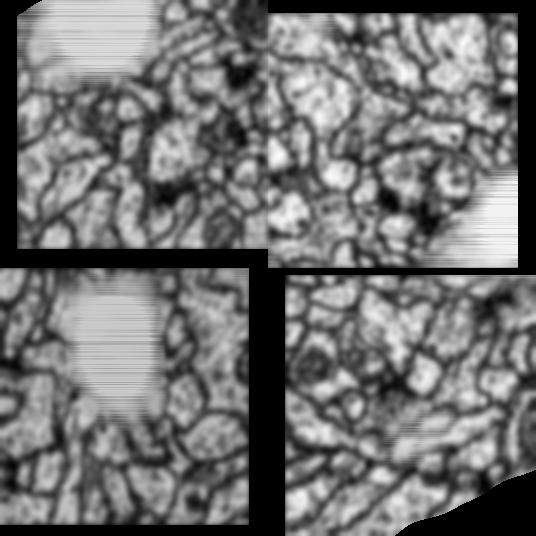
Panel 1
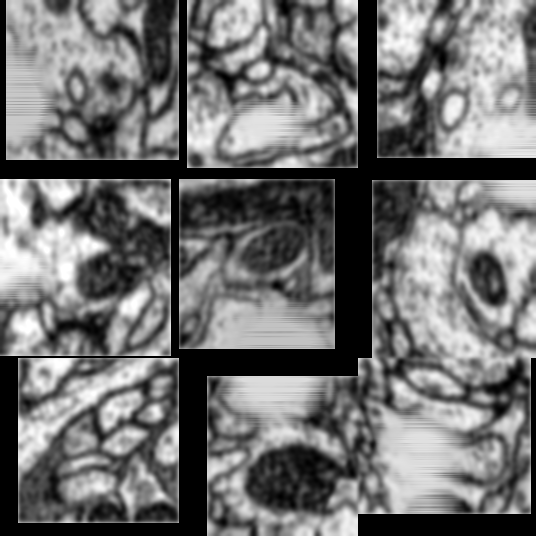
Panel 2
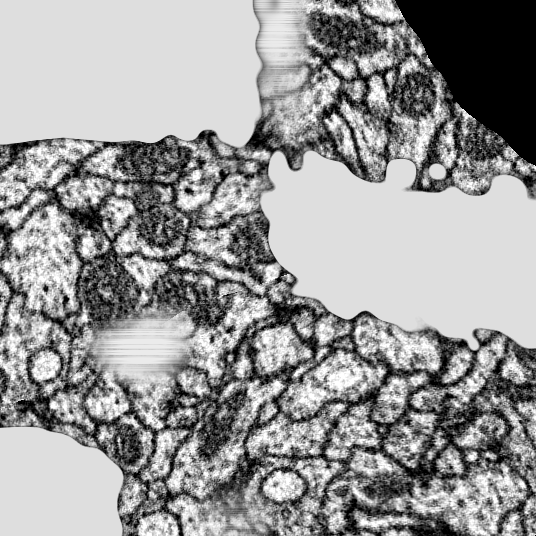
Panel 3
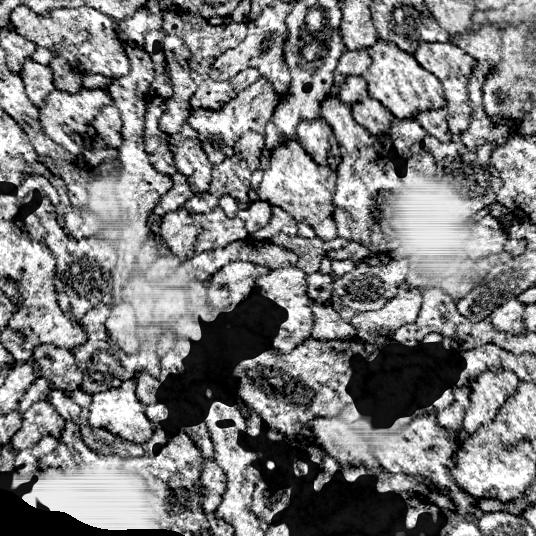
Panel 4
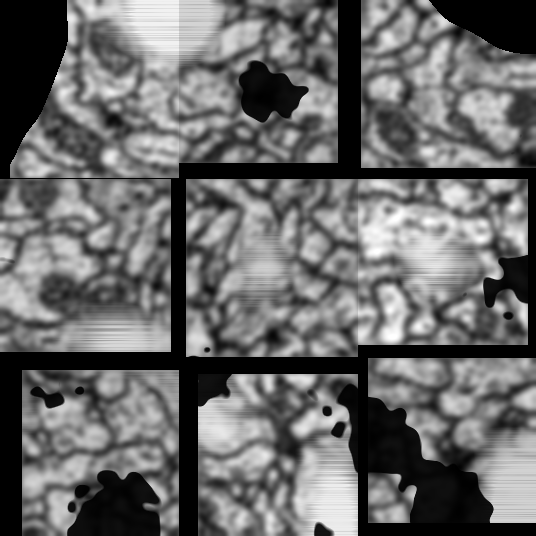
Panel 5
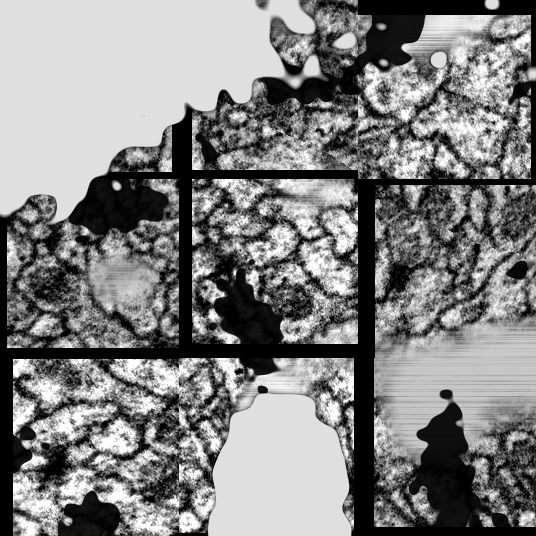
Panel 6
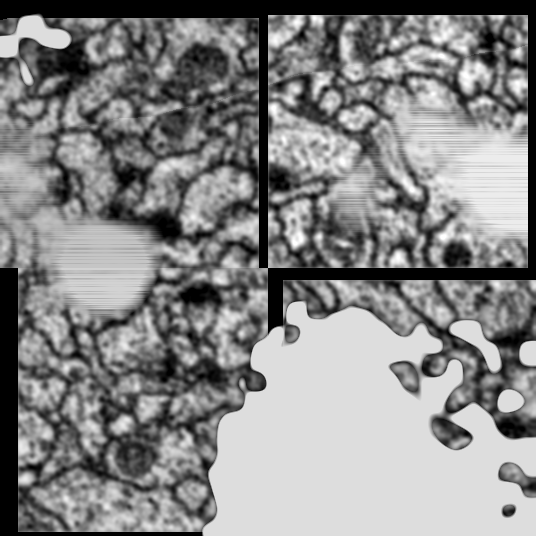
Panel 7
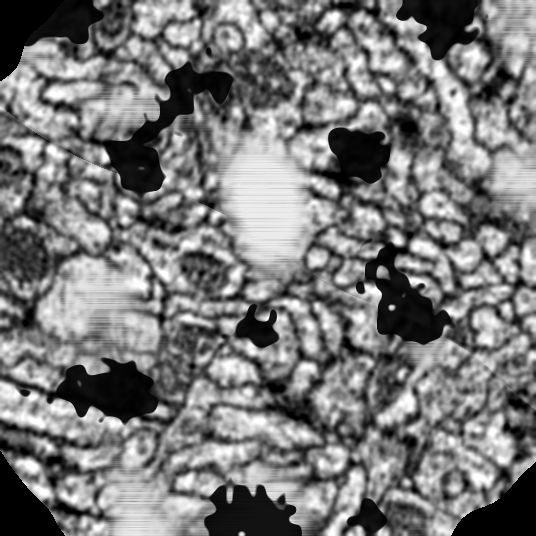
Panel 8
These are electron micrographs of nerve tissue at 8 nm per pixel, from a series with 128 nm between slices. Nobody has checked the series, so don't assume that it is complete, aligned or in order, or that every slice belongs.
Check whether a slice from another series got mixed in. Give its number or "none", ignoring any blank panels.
2

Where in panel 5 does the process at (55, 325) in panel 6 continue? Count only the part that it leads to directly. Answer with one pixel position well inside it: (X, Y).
(111, 384)

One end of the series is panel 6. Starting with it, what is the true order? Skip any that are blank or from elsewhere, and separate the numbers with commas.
6, 5, 1, 7, 3, 4, 8

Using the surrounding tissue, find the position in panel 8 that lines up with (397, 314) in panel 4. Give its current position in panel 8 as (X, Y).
(247, 369)

